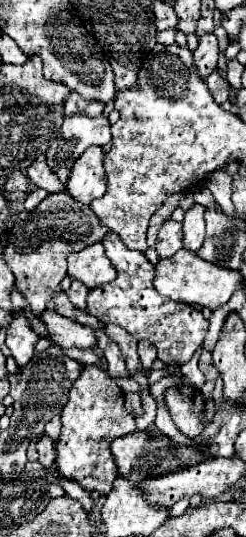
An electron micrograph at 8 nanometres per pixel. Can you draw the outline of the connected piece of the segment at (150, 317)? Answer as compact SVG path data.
M115 233L105 235L103 245L107 257L117 269L117 279L89 291L87 313L95 315L101 323L121 325L137 341L141 339L151 341L157 349L157 357L163 363L179 363L179 365L187 363L191 355L201 347L209 329L209 321L195 307L171 301L155 291L153 287L155 265L147 261L145 253L127 249Z

